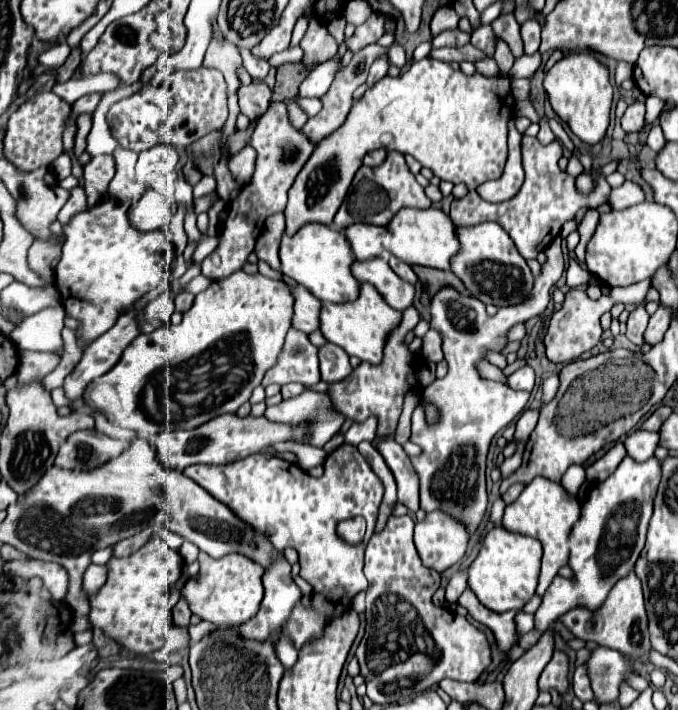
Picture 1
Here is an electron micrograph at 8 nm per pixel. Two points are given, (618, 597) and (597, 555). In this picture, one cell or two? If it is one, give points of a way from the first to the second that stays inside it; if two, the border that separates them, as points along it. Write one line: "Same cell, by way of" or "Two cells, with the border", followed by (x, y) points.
Two cells, with the border (560, 618), (576, 607), (585, 607), (594, 611), (598, 610), (605, 603), (611, 588), (621, 578), (634, 571)

